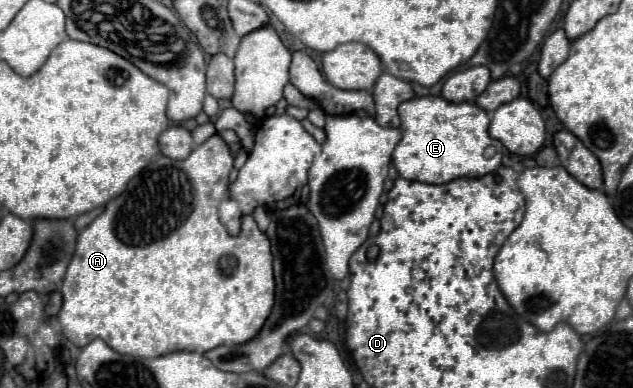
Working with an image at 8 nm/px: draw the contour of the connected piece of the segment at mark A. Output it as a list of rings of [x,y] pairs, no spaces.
[[[215,134],[215,136],[211,136],[207,142],[203,142],[201,146],[197,146],[197,148],[189,154],[189,158],[185,158],[185,160],[181,160],[181,162],[179,162],[179,160],[165,158],[165,156],[157,156],[157,158],[153,158],[153,162],[151,162],[139,176],[135,176],[135,178],[127,184],[125,192],[107,204],[105,212],[103,212],[101,216],[97,216],[97,218],[95,218],[95,220],[93,220],[93,222],[79,234],[79,238],[77,238],[77,250],[75,250],[75,254],[73,254],[73,260],[71,260],[71,264],[69,264],[69,268],[67,268],[67,274],[65,274],[65,278],[63,278],[63,284],[61,284],[63,304],[61,304],[61,310],[59,310],[57,318],[59,318],[59,324],[61,324],[61,328],[63,328],[63,340],[65,340],[65,346],[68,342],[75,344],[75,346],[87,346],[93,338],[101,338],[101,340],[105,340],[109,346],[113,346],[113,350],[121,350],[121,354],[139,356],[139,358],[157,358],[157,356],[161,356],[161,354],[169,354],[169,352],[173,352],[173,350],[197,350],[197,352],[205,354],[205,352],[209,352],[209,350],[213,350],[213,348],[217,348],[217,346],[235,346],[235,344],[243,344],[243,342],[247,342],[249,338],[253,338],[253,336],[261,330],[263,322],[267,320],[267,316],[269,316],[269,312],[271,312],[271,308],[273,308],[273,290],[275,290],[275,282],[273,282],[273,266],[271,266],[271,264],[273,264],[273,256],[271,256],[271,250],[269,250],[269,240],[267,240],[267,236],[257,228],[253,216],[245,216],[245,218],[243,218],[243,232],[241,232],[239,236],[235,236],[235,238],[229,236],[227,230],[225,230],[225,226],[219,222],[217,208],[219,208],[219,202],[227,196],[229,172],[231,172],[231,170],[233,170],[233,156],[231,156],[227,144]]]

